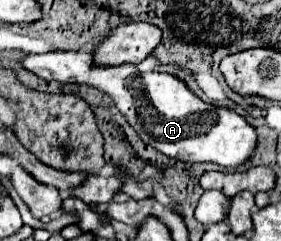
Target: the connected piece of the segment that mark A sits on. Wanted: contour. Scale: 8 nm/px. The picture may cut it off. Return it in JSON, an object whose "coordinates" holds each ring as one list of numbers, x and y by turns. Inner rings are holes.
{"coordinates":[[62,50,26,54,20,64,42,80,88,84,110,94,116,102,116,108,126,116,138,136,170,158,182,162,214,162,226,168,234,168,244,164,254,152,256,132,242,116,222,106,202,102,194,92,190,92,190,88,182,80,172,74,142,74,136,70,134,64,96,68,92,64,92,54]]}

